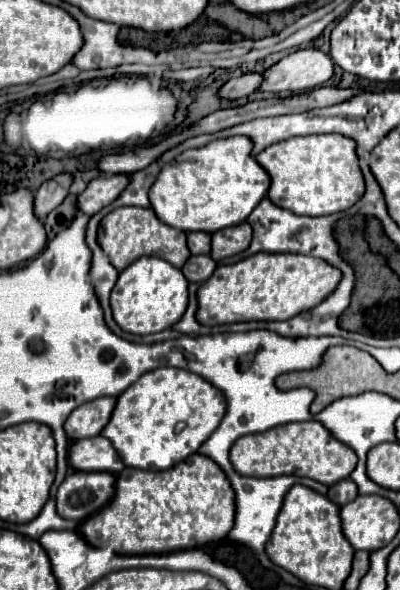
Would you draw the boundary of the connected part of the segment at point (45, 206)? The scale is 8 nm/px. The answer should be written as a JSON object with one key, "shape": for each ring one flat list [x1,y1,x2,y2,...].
{"shape":[[59,173,39,187,35,199,35,213,39,219,45,219,47,213,51,213,57,205,63,203,63,199,69,195,69,187,73,185,73,181,73,173]]}

